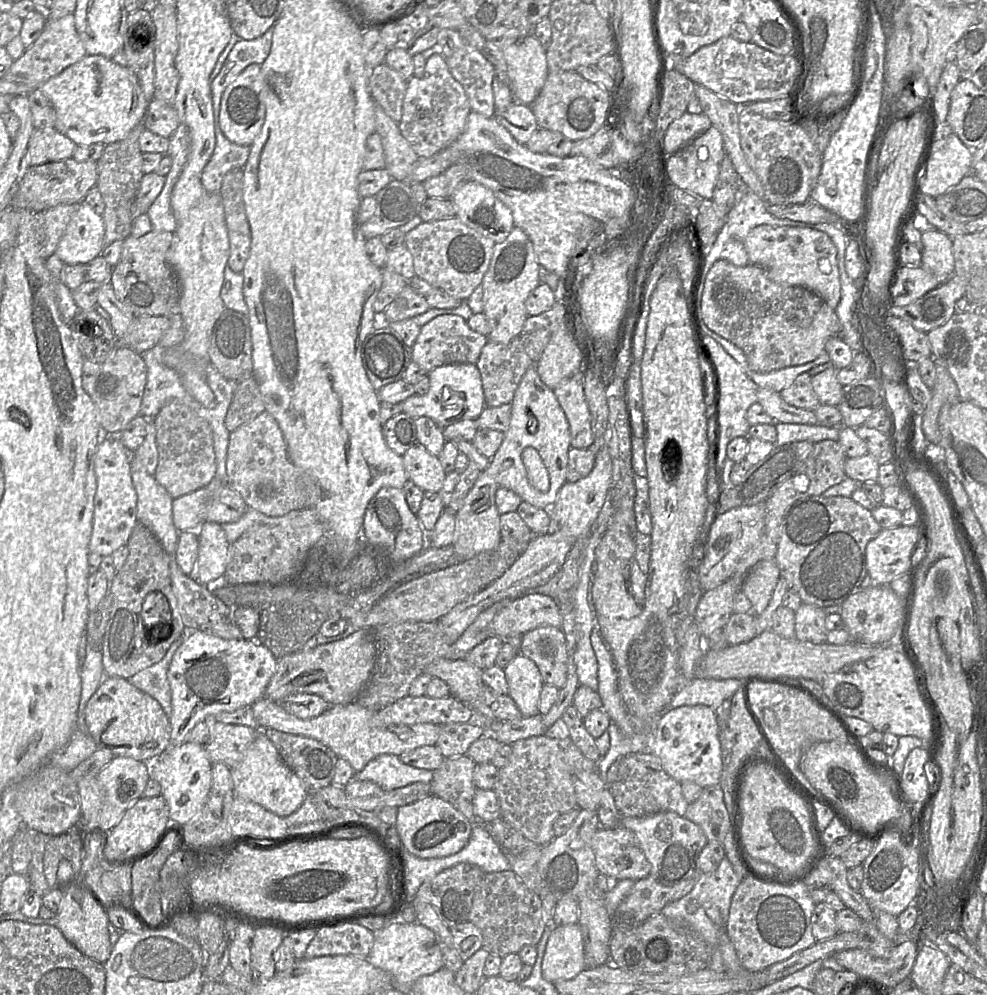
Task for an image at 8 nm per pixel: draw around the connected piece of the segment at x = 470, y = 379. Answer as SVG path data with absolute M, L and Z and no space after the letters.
M446 364L428 373L429 390L425 395L415 394L401 402L402 412L411 418L431 418L440 428L463 420L476 420L485 408L480 372L475 364Z

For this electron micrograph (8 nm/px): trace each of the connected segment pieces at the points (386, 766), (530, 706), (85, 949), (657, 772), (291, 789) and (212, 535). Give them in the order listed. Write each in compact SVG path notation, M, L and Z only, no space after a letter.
M383 754L371 760L355 779L376 783L383 791L391 791L415 783L430 783L433 771L407 765L399 756Z
M518 654L503 670L508 684L507 695L521 714L539 714L539 698L544 682L534 662Z
M71 882L62 888L62 899L55 916L56 927L64 937L87 957L103 964L111 953L108 917L104 908L92 893L80 883Z
M629 753L615 762L618 763L617 780L608 783L607 788L621 817L639 817L662 812L675 812L684 817L689 803L683 797L681 784L664 771L658 757L652 753Z
M262 729L257 730L258 733L241 762L231 768L234 796L256 803L281 818L285 818L302 805L308 794L300 778L285 764Z
M204 522L198 529L198 558L190 573L195 581L206 585L223 577L229 562L229 546L221 524Z

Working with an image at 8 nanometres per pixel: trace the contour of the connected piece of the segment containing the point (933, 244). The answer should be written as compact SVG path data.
M932 229L922 231L922 242L921 266L934 275L939 284L946 282L955 272L953 239L938 229Z

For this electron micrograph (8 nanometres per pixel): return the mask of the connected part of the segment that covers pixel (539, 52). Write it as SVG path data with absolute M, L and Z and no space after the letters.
M527 35L506 46L502 52L515 102L532 104L549 73L546 51L534 35Z

